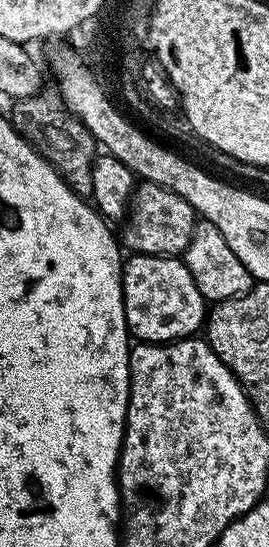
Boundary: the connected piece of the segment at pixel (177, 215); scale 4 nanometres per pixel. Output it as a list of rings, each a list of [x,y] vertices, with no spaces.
[[[141,182],[133,189],[127,219],[123,224],[125,229],[119,232],[119,240],[133,254],[180,257],[190,244],[196,223],[197,215],[187,200],[161,185]]]

